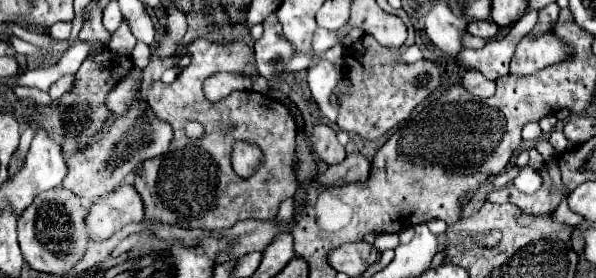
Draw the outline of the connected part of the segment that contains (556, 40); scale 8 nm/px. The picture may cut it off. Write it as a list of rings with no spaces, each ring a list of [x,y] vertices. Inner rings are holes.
[[[552,31],[538,37],[528,33],[516,47],[516,53],[510,61],[510,73],[532,75],[538,69],[556,65],[560,61],[566,61],[568,57],[572,57],[572,47],[564,45],[564,41],[560,41],[560,37],[556,37]]]

